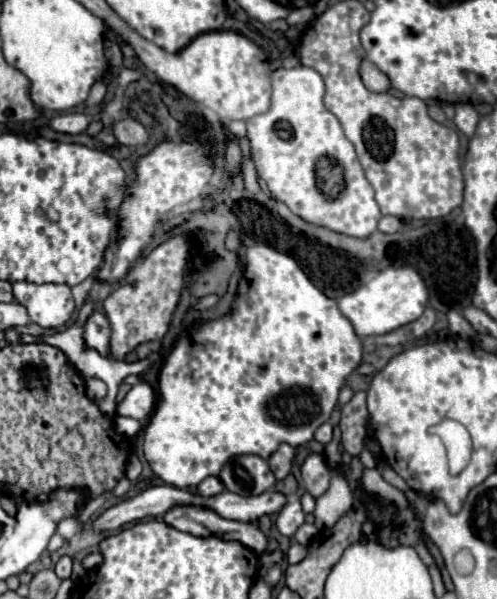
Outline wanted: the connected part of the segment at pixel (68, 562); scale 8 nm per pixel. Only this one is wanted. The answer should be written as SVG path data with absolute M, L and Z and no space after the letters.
M63 555L63 557L57 561L57 567L55 567L57 577L59 577L59 579L69 579L69 577L71 577L71 567L73 567L73 557Z

